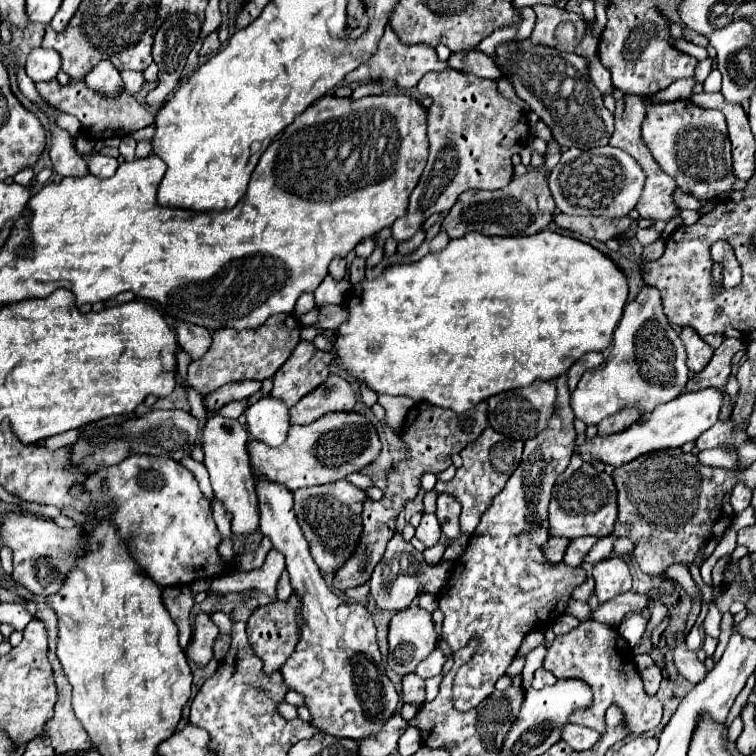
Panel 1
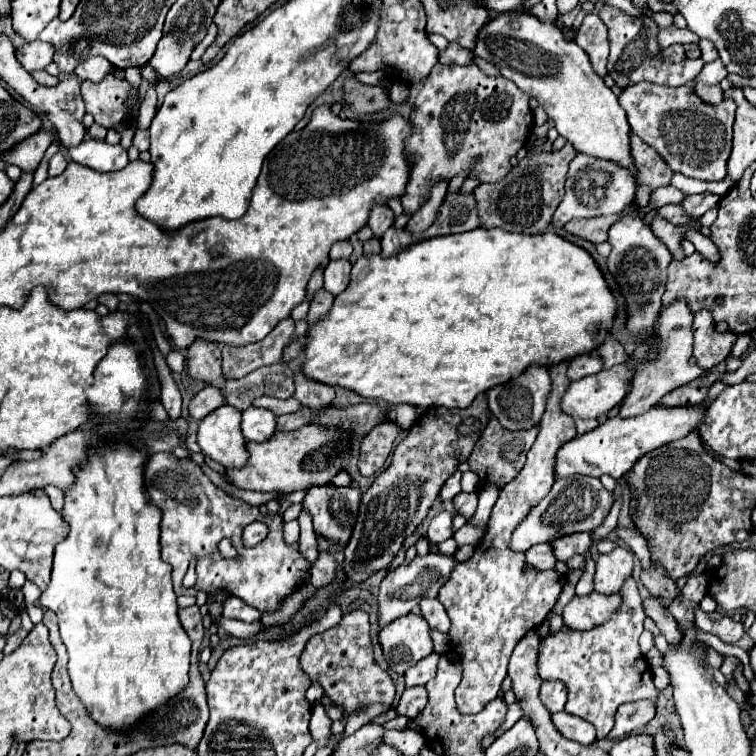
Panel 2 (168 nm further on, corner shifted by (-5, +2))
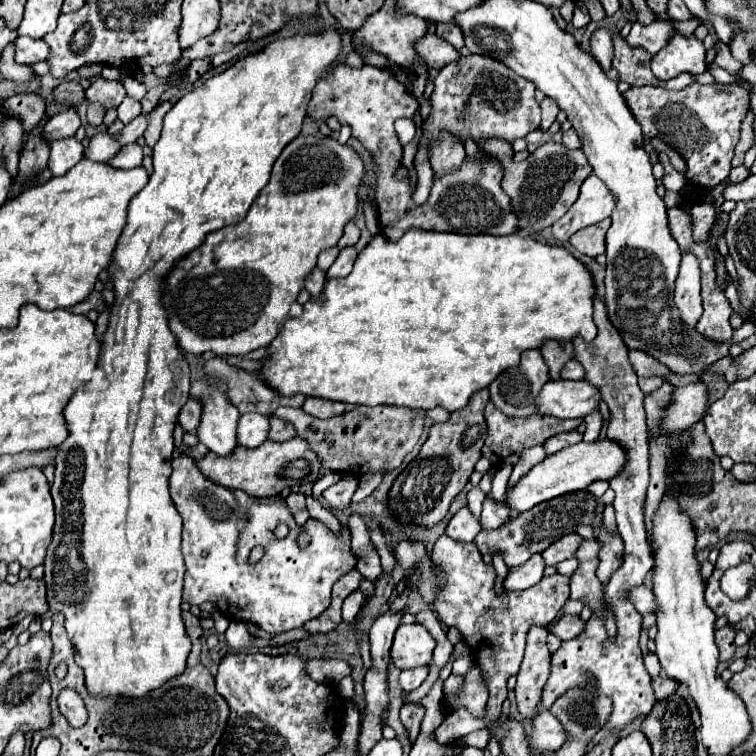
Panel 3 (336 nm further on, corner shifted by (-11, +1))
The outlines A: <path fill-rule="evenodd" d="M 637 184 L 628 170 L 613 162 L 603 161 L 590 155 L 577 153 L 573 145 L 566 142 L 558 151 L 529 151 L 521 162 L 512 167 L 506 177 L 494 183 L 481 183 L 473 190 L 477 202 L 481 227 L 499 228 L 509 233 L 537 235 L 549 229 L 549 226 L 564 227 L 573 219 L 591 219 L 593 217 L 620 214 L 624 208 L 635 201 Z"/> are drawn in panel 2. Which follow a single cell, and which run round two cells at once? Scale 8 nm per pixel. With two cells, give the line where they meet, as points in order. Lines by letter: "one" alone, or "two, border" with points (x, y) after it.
A: two, border (577, 153), (568, 165), (564, 181), (564, 193), (553, 212), (551, 224)

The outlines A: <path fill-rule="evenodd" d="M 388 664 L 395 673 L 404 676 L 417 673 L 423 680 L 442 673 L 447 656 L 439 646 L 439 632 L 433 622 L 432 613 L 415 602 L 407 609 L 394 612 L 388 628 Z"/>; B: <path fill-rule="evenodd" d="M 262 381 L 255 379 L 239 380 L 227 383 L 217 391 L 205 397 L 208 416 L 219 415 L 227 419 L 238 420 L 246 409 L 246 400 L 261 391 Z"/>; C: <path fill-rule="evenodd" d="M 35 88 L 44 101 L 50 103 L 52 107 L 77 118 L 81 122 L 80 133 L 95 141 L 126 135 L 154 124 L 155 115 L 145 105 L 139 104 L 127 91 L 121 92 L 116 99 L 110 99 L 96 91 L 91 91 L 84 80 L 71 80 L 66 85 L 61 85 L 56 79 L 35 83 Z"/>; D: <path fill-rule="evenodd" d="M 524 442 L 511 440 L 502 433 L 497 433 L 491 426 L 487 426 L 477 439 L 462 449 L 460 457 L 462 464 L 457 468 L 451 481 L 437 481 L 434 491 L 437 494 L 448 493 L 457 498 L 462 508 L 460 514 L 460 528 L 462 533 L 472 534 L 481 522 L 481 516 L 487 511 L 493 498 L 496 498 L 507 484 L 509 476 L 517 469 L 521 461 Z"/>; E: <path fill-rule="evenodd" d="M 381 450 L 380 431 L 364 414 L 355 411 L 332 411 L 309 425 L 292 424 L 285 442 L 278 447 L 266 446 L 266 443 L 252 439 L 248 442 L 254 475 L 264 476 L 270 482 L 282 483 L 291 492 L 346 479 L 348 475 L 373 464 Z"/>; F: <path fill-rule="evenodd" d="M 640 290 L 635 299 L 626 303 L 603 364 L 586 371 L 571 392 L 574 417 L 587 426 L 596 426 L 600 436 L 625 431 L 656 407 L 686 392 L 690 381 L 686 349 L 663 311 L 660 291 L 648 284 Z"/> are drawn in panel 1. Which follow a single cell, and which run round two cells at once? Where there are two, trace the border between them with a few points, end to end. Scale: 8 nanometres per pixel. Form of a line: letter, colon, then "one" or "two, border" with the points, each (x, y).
A: two, border (438, 645), (414, 669), (414, 672)
B: two, border (245, 400), (235, 399), (224, 405), (214, 407), (209, 412)
C: one
D: one
E: one
F: two, border (639, 418), (632, 409), (624, 409), (603, 419), (596, 426)

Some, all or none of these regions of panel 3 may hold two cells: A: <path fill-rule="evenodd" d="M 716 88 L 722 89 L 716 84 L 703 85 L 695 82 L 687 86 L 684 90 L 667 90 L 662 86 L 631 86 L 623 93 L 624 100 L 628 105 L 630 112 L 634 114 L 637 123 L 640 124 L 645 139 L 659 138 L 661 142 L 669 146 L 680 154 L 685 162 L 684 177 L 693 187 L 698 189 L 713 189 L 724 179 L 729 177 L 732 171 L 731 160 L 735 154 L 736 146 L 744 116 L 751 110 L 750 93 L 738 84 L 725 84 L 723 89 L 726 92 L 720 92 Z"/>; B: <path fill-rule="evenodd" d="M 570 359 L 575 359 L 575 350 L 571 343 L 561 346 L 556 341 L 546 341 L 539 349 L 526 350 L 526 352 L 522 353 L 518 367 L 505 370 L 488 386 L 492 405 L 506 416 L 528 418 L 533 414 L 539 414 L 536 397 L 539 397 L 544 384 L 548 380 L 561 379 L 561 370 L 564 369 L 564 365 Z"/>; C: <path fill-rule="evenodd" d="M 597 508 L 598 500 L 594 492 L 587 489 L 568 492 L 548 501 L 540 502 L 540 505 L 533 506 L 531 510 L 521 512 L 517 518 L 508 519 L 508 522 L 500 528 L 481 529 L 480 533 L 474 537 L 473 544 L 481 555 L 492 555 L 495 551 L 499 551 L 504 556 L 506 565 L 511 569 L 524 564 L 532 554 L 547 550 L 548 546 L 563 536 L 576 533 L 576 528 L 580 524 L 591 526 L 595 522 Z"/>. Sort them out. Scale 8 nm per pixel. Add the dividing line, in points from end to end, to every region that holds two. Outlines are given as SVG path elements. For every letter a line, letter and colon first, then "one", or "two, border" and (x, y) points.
A: one
B: two, border (539, 349), (547, 365), (548, 375), (551, 378)
C: one

